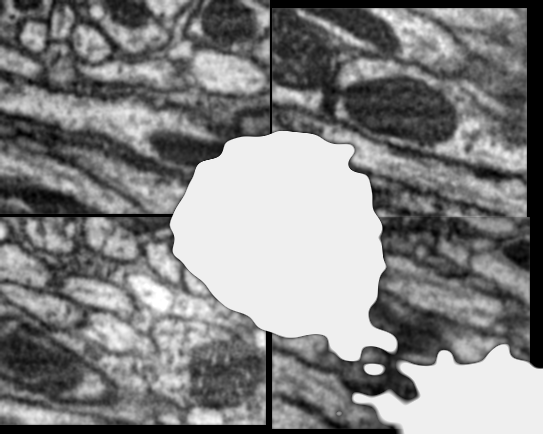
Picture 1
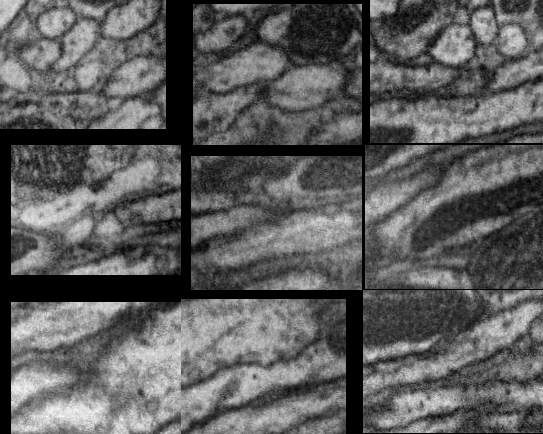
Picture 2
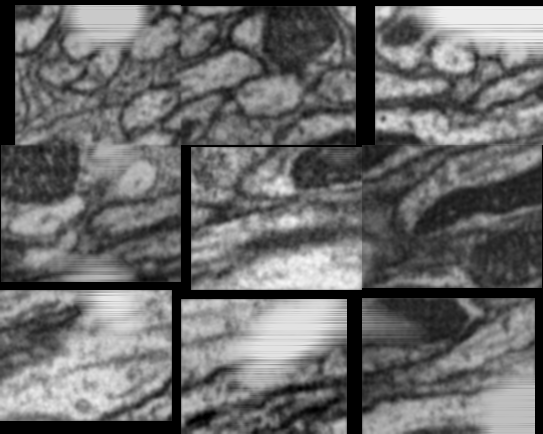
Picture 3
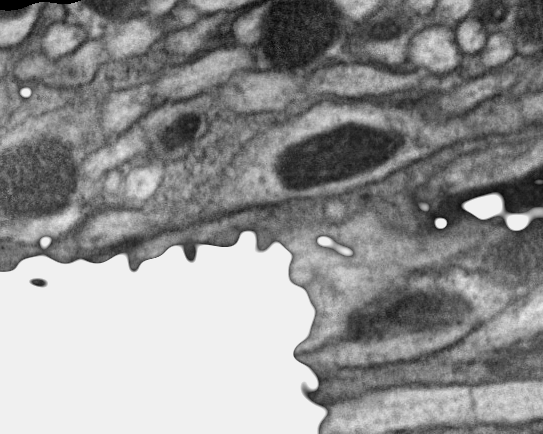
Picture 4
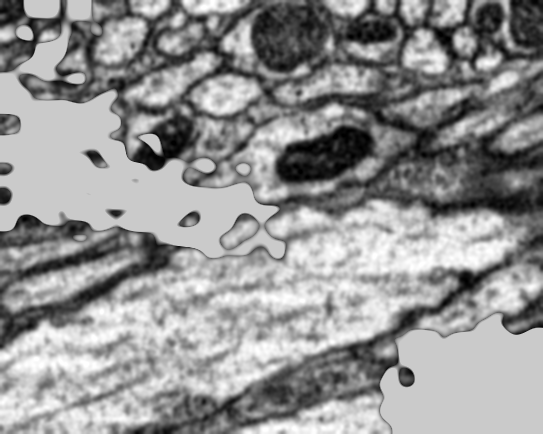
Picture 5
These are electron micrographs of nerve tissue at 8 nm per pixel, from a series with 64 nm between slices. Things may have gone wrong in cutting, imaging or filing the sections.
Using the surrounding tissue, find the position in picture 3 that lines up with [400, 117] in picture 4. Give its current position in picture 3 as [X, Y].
[413, 123]

